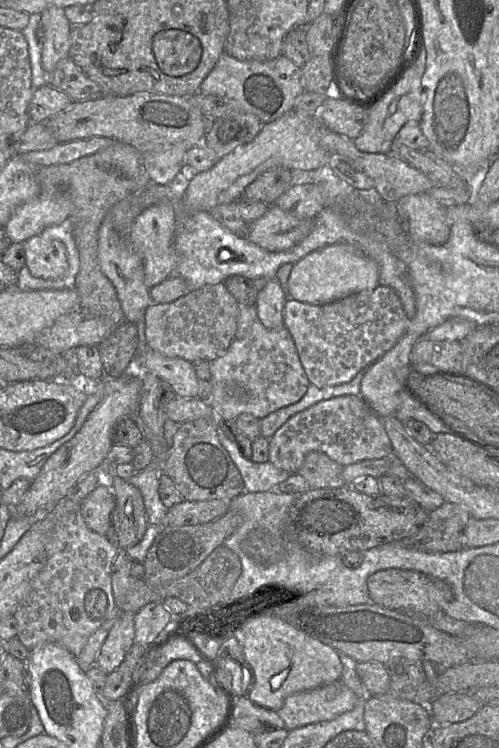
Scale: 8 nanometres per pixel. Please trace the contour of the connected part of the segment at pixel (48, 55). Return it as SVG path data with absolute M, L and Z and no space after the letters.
M52 6L46 8L41 13L40 19L44 27L44 41L42 43L42 66L47 73L47 83L48 75L50 75L56 68L59 61L66 57L69 57L69 50L71 46L70 32L73 25L65 16L64 8Z

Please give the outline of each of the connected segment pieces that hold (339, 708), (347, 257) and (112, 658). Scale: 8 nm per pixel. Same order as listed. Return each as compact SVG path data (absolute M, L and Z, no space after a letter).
M336 652L342 664L340 680L326 686L290 695L285 699L283 706L276 712L283 720L288 731L309 724L330 721L343 713L351 711L357 703L357 697L368 699L369 694L356 672L358 662L342 652Z
M332 244L315 250L292 265L288 297L312 305L324 305L379 285L379 265L356 246Z
M120 612L98 653L95 665L106 674L113 672L134 644L135 613Z

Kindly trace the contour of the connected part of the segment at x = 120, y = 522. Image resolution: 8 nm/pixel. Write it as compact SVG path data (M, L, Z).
M116 475L110 476L108 482L115 496L108 537L124 550L139 543L149 526L143 497L138 488Z

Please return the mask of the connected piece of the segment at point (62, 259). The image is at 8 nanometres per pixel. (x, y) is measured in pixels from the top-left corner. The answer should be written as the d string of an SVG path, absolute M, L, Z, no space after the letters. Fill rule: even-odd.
M40 234L34 235L24 242L25 266L31 275L42 279L59 279L68 268L67 252L65 245L58 240L43 237Z

